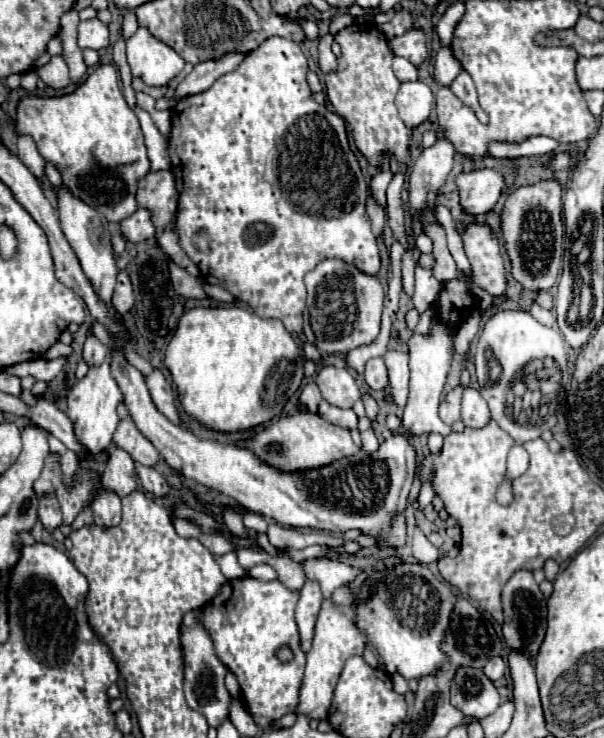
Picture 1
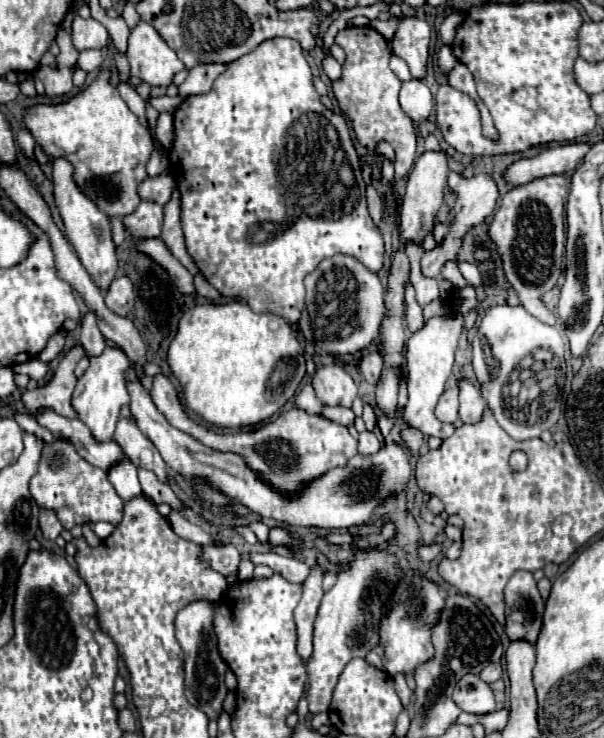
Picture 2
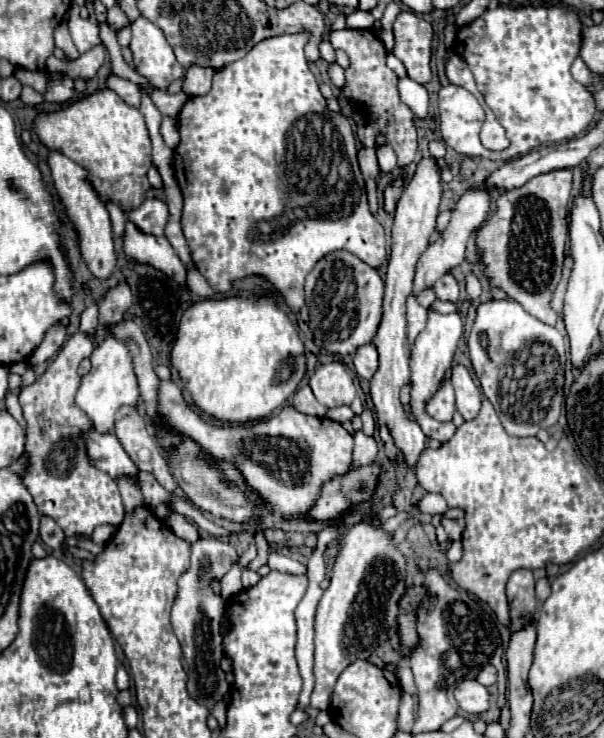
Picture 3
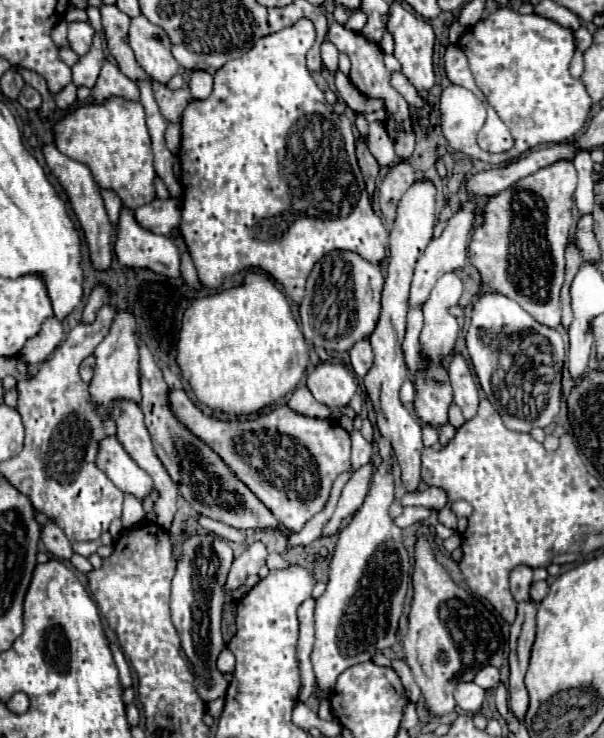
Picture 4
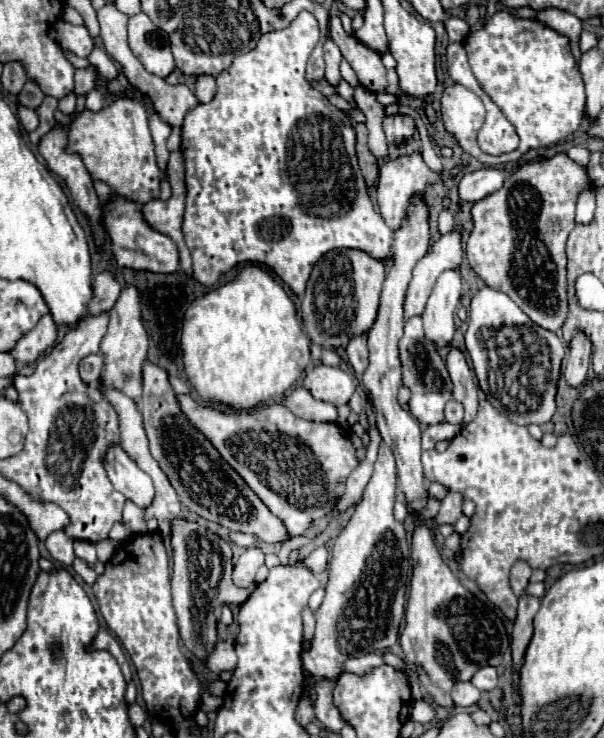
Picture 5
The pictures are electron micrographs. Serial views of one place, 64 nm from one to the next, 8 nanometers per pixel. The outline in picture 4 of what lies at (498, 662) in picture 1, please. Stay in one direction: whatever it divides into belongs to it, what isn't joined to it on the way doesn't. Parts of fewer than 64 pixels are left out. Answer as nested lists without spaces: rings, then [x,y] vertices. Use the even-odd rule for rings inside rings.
[[[494,666],[482,668],[482,670],[476,674],[476,678],[474,678],[474,682],[476,682],[478,686],[482,686],[484,690],[494,688],[494,686],[498,684],[498,680],[500,680],[500,672],[498,672],[498,668],[494,668]]]

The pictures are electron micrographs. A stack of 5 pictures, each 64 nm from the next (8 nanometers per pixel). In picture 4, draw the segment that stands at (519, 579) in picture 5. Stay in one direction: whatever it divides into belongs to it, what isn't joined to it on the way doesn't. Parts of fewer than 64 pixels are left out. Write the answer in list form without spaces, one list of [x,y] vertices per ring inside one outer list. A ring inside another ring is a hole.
[[[518,566],[510,574],[510,592],[516,602],[530,600],[530,586],[532,586],[532,568]]]

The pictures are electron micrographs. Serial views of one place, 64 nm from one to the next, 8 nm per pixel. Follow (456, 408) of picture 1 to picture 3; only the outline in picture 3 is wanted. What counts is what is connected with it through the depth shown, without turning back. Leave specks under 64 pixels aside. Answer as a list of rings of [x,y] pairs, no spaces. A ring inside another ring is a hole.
[[[446,380],[440,390],[434,394],[434,398],[426,406],[428,414],[440,422],[450,422],[454,412],[456,412],[456,402],[454,402],[454,388]]]

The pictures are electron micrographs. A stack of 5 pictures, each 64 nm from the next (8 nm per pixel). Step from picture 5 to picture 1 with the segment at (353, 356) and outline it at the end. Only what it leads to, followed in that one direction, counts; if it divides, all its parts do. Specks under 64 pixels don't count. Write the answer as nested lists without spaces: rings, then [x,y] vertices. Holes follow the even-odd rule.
[[[374,358],[366,364],[366,384],[372,390],[386,390],[388,388],[388,372],[382,358]]]

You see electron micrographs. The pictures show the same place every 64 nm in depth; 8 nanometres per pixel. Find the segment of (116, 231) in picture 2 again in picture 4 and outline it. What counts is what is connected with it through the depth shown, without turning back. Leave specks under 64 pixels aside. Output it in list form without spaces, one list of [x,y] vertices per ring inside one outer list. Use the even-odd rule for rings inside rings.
[[[102,190],[102,198],[104,198],[104,204],[106,204],[106,212],[110,216],[110,222],[114,226],[118,226],[118,216],[120,216],[120,210],[122,210],[120,198],[110,190]]]

